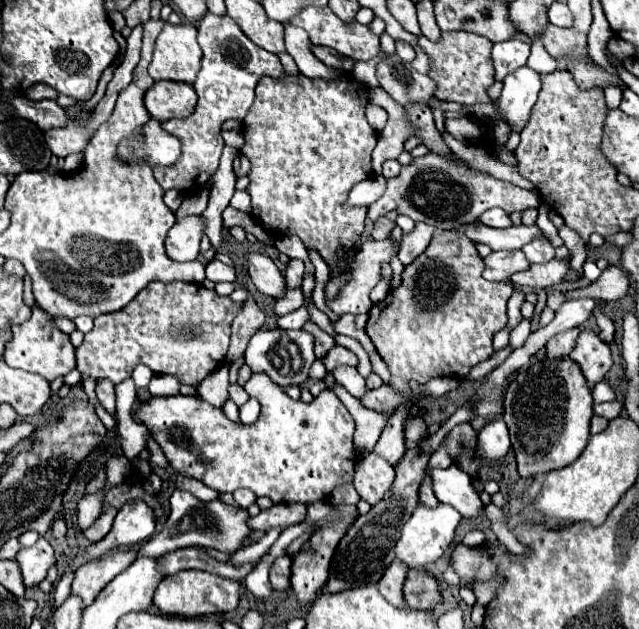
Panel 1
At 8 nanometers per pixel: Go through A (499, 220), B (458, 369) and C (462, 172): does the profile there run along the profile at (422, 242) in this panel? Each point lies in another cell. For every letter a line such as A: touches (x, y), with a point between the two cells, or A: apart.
A: apart
B: touches (423, 251)
C: touches (427, 224)

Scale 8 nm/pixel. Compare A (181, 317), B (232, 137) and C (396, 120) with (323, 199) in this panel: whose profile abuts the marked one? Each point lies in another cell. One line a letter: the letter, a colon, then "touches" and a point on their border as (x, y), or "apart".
A: apart
B: touches (243, 138)
C: touches (372, 152)

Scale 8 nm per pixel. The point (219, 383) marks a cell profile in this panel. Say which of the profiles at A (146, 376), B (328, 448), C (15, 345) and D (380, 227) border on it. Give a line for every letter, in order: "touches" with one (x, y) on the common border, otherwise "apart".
A: apart
B: touches (211, 404)
C: apart
D: apart

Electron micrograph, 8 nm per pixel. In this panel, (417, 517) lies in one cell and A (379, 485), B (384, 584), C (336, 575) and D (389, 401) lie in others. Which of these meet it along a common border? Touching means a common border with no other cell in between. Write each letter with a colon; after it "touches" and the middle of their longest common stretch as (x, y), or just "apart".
A: apart
B: touches (403, 562)
C: touches (401, 529)
D: apart

